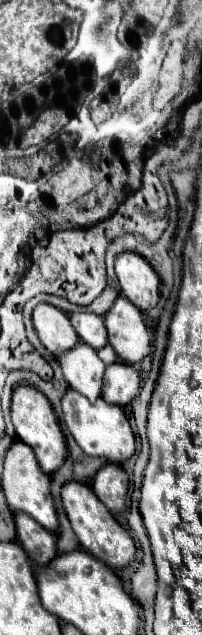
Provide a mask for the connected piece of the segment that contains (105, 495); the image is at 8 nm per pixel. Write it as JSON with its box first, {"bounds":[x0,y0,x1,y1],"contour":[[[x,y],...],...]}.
{"bounds":[93,464,129,512],"contour":[[[105,464],[93,480],[95,496],[113,512],[121,512],[127,504],[129,476],[119,464]]]}

